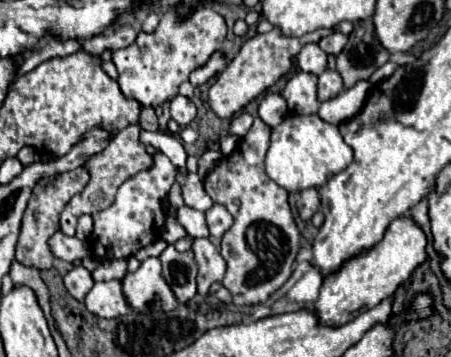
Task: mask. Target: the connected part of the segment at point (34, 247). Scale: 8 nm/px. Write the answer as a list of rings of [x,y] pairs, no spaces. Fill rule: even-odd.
[[[76,168],[72,172],[62,172],[52,176],[44,176],[36,182],[36,186],[32,188],[32,196],[28,200],[24,218],[22,218],[22,228],[20,228],[20,238],[18,238],[18,246],[16,246],[16,260],[20,264],[26,266],[34,266],[38,270],[50,270],[52,268],[52,252],[48,248],[48,238],[56,232],[56,224],[58,224],[58,216],[62,212],[62,208],[70,202],[70,198],[78,192],[84,190],[84,186],[88,184],[90,174],[86,172],[86,168]]]

